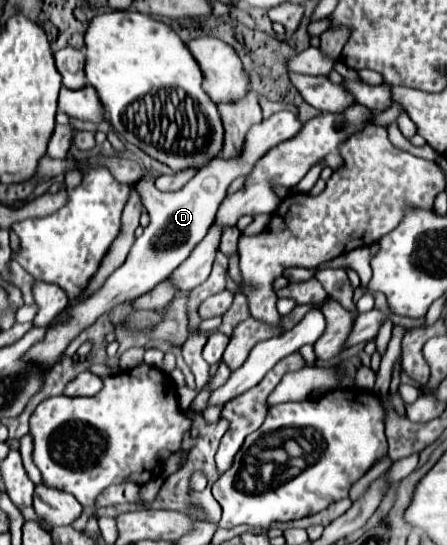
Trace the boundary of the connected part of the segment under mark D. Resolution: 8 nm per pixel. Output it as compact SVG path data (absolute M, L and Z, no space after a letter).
M279 111L275 115L271 115L269 119L263 119L259 125L253 125L245 137L243 143L243 153L239 153L239 157L231 157L231 159L223 159L217 157L215 161L211 161L207 167L199 169L199 173L179 191L173 193L163 193L155 187L155 183L151 181L151 177L143 177L137 183L137 191L143 199L143 205L149 213L149 225L145 227L143 235L135 239L127 261L115 269L115 273L111 273L111 277L107 277L107 281L95 291L91 293L91 297L87 301L83 301L83 305L79 305L79 309L75 309L75 313L71 313L71 321L67 321L67 325L63 325L59 321L59 327L55 325L55 329L51 329L51 333L47 333L47 337L43 337L43 341L39 341L39 345L31 347L31 353L27 353L27 357L31 357L31 361L43 361L43 365L57 365L65 353L65 349L69 347L69 343L81 333L85 331L89 325L93 325L103 313L109 313L115 305L141 297L145 293L149 293L157 283L161 283L175 267L179 267L189 253L193 251L193 247L205 237L205 233L209 231L211 223L215 221L215 213L217 207L221 203L221 199L225 199L229 185L237 179L237 177L245 177L247 173L251 173L251 165L255 165L255 161L259 161L259 157L263 157L263 153L267 153L269 149L273 149L275 145L295 137L301 129L301 121L297 119L297 115L289 113L289 111Z

